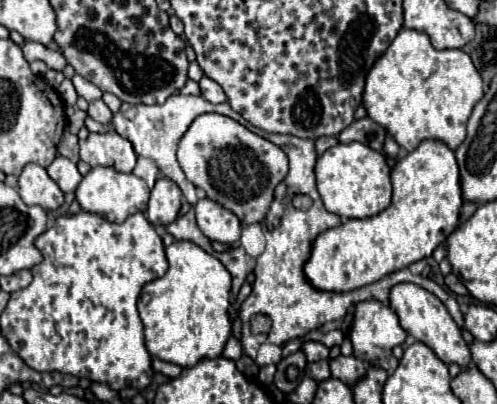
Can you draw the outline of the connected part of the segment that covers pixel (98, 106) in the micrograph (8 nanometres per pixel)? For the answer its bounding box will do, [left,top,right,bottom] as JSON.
[87,100,113,124]

